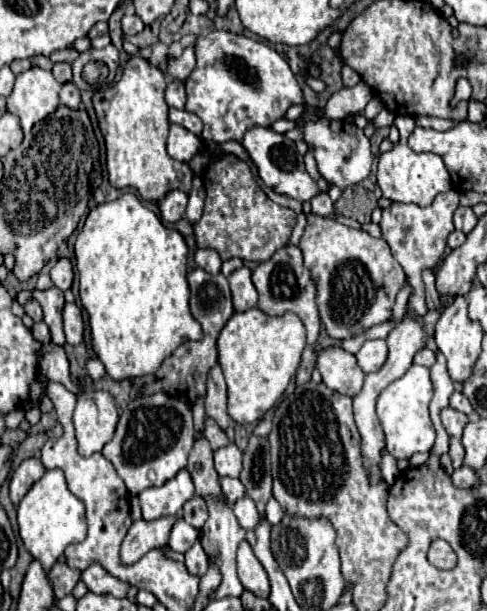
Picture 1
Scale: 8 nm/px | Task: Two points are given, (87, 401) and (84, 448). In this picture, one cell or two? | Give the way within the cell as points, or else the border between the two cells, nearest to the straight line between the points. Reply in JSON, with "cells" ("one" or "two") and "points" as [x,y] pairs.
{"cells":"one","points":[[91,441]]}

